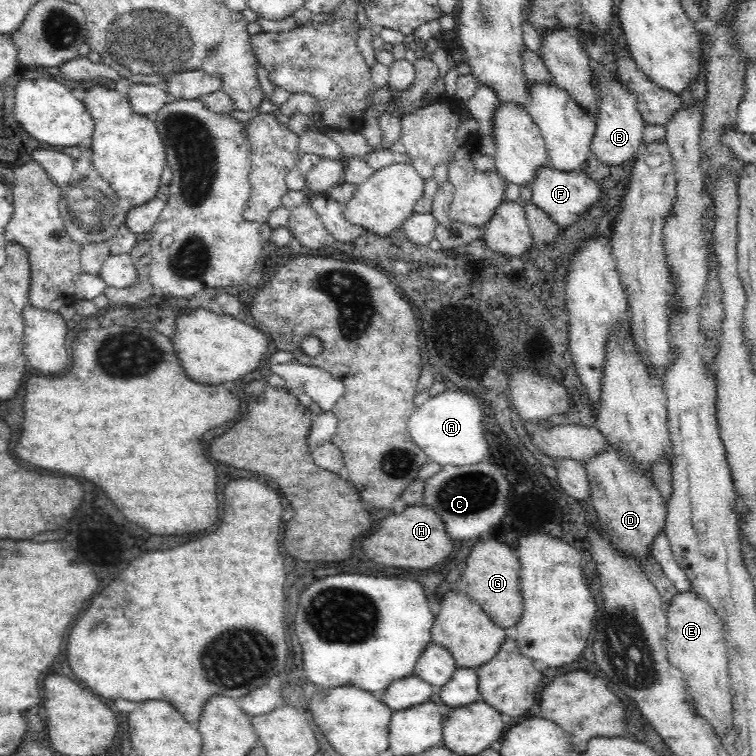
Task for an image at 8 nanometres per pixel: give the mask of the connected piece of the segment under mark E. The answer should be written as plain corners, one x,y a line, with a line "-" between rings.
694,591
676,593
666,612
666,648
669,662
683,672
689,694
695,702
695,710
710,723
716,735
722,739
733,726
733,721
729,689
729,649
721,619
708,601
698,597

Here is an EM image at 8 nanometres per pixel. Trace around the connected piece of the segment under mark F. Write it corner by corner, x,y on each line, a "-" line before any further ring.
542,164
532,182
531,201
562,228
570,226
578,216
584,214
586,210
590,210
590,206
598,198
600,198
599,185
584,171
566,173

